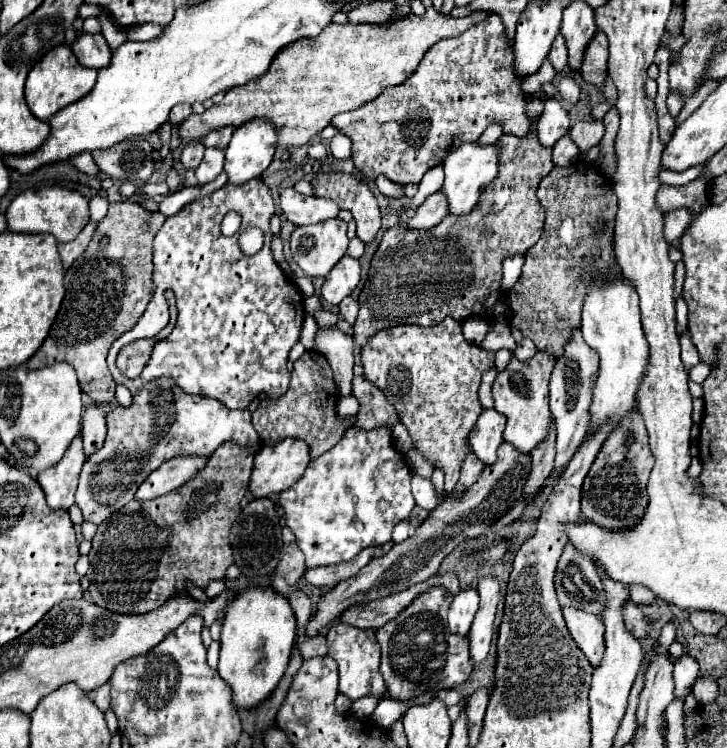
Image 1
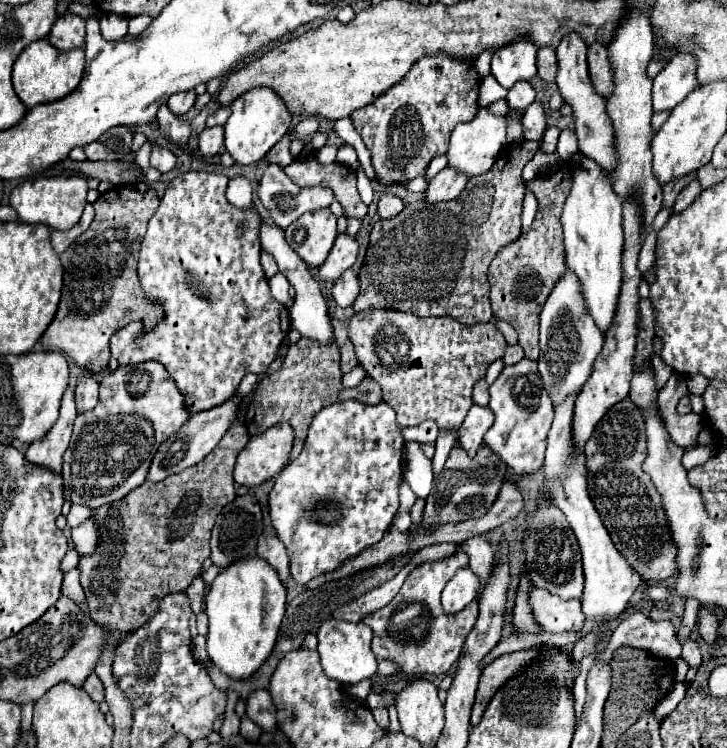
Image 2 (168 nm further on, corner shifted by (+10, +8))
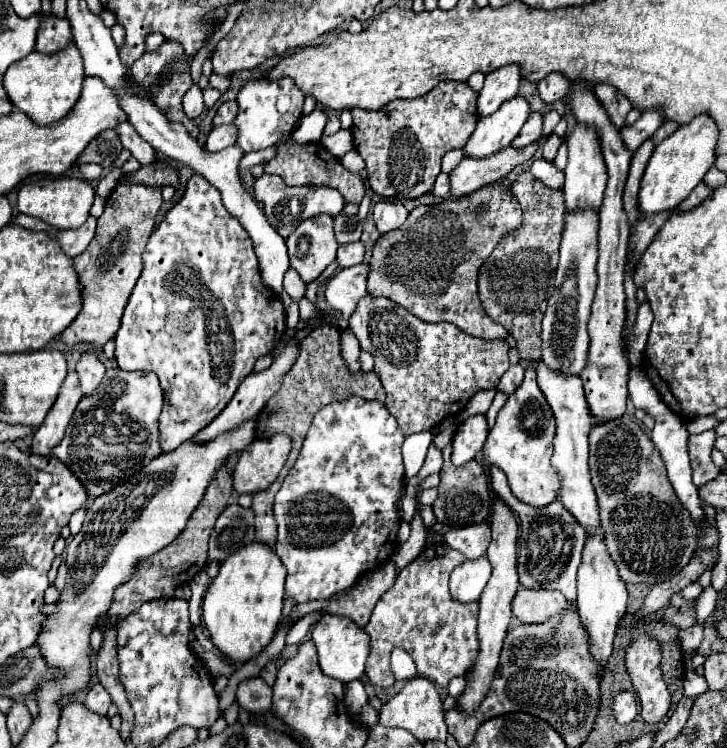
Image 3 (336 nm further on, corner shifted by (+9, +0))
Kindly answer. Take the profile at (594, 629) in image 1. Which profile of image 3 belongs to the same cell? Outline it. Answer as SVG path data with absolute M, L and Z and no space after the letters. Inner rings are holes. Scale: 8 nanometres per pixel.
M519 588L511 602L513 616L525 624L545 622L553 616L563 616L567 610L567 600L555 590L529 590Z

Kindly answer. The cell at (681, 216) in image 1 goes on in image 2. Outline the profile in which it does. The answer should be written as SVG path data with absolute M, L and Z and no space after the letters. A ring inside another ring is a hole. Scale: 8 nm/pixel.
M694 180L692 184L688 184L678 196L676 196L676 202L674 202L674 206L672 206L672 212L682 212L684 208L688 208L694 200L696 200L696 196L702 192L702 188L700 188L700 184L698 184L698 180Z

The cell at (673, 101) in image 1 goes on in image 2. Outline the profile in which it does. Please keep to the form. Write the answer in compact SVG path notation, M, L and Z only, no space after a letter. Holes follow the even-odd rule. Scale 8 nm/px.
M688 52L676 54L652 80L654 108L656 110L672 110L678 106L694 88L698 88L696 80L696 56Z

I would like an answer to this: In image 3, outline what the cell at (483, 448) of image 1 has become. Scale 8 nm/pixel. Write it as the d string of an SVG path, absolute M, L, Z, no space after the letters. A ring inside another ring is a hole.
M475 414L467 418L453 436L453 454L451 460L455 466L461 466L477 456L481 452L483 444L487 440L487 420L483 414Z

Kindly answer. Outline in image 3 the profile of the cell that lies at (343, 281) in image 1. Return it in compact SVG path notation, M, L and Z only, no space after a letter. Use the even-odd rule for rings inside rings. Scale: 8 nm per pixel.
M351 242L351 244L341 244L337 250L337 262L341 268L349 268L353 264L363 262L365 256L365 246L363 242Z

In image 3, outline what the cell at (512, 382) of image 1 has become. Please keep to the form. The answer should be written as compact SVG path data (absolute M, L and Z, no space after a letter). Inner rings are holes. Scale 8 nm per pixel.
M527 368L523 384L517 388L517 392L513 392L507 398L505 406L499 410L497 422L483 446L485 460L489 464L499 466L505 472L513 496L523 504L541 508L557 500L561 480L555 468L551 466L553 436L555 436L553 412L543 392L539 392L533 368Z

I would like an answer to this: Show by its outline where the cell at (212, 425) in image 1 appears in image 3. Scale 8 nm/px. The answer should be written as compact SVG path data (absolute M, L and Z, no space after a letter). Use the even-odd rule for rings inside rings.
M109 368L105 372L101 388L97 388L97 392L91 392L89 396L83 396L81 402L77 404L73 420L69 422L69 428L65 430L61 444L53 452L61 462L65 462L73 472L77 472L77 478L85 484L89 496L97 498L109 492L111 488L119 486L123 480L139 472L143 464L149 464L149 460L161 454L159 434L157 434L161 404L163 404L163 390L155 374L125 372L121 368Z

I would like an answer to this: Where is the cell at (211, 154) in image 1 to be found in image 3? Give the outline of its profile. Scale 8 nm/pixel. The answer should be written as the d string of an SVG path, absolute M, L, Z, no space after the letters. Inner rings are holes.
M225 124L225 126L215 126L207 138L205 148L209 152L219 152L227 146L233 146L237 142L237 126L235 124Z

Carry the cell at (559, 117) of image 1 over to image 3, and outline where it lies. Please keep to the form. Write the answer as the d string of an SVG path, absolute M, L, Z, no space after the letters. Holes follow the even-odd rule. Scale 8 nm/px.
M531 112L531 116L527 118L525 126L521 128L519 136L513 140L513 148L523 148L529 146L531 142L535 142L541 136L541 114L539 112Z

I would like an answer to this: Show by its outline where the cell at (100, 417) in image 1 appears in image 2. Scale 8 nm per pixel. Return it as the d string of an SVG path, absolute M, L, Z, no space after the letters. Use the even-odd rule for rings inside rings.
M82 378L76 386L76 410L78 414L90 412L98 402L98 382L94 378Z

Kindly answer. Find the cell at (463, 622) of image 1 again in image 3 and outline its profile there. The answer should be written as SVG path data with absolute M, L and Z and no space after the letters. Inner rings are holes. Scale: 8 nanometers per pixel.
M487 556L477 560L465 560L451 572L449 590L457 602L475 602L479 600L487 580L491 576L491 564Z

